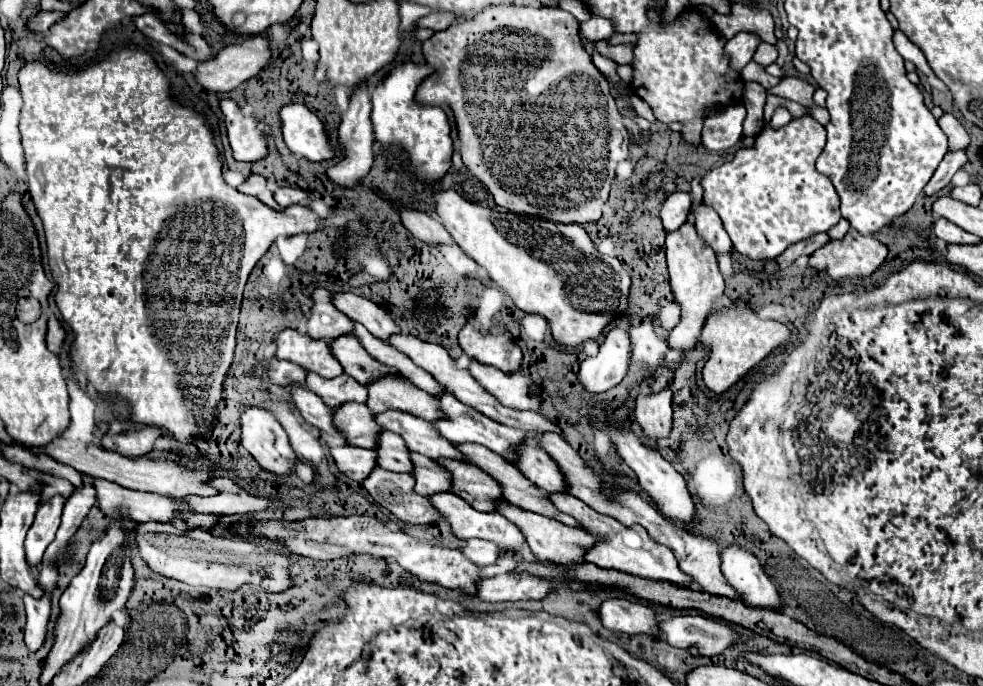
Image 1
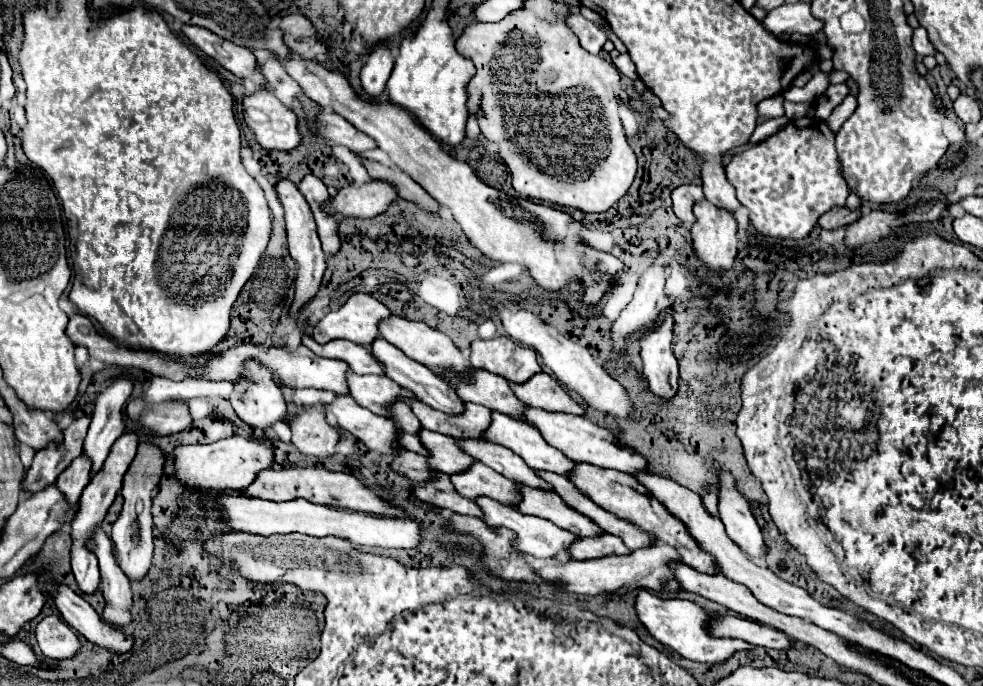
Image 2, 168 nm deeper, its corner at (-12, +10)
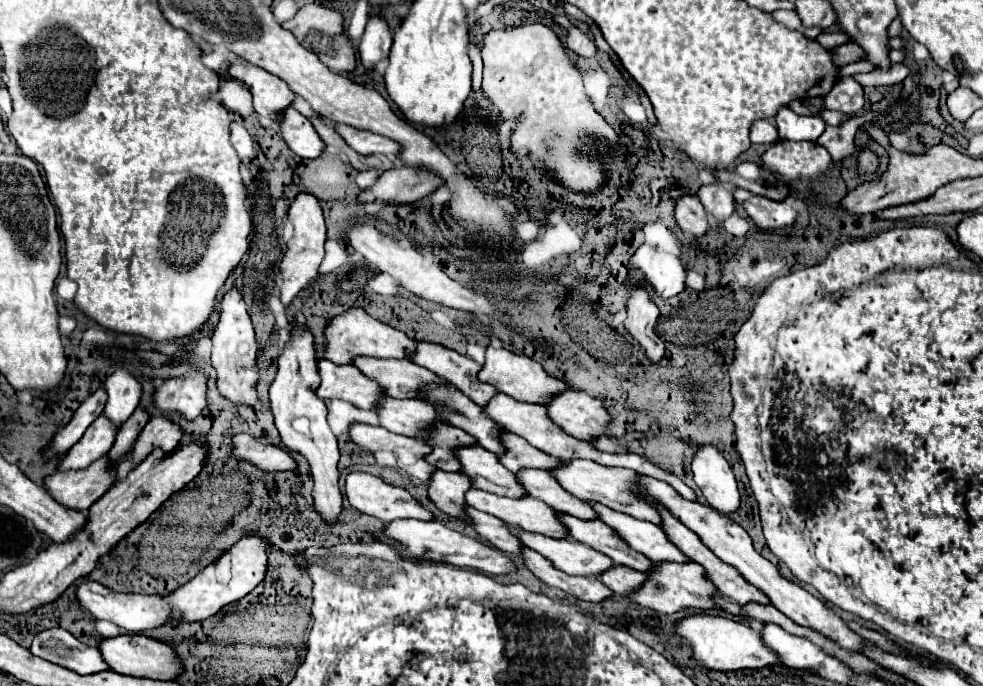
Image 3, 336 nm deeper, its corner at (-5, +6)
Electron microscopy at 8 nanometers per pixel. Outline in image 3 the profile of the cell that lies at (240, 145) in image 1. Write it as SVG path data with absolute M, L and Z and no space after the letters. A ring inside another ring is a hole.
M293 108L283 110L279 116L279 136L299 158L317 158L323 152L325 144L305 116Z

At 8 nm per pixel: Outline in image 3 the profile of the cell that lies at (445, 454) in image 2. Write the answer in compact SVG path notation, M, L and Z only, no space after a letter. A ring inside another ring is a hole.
M463 446L455 450L455 456L461 464L461 474L467 476L473 486L501 496L525 496L515 474L509 472L493 452L481 446Z

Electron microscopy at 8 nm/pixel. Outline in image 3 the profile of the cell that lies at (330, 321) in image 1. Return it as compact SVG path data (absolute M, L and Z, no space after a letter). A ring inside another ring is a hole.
M349 308L345 314L333 316L323 330L323 356L335 364L347 364L353 356L405 358L405 350L413 350L413 340L385 322L371 318L363 308Z

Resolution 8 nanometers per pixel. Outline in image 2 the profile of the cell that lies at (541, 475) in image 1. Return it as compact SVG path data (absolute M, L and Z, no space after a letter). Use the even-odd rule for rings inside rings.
M576 464L574 472L570 474L570 480L592 500L596 500L596 504L600 504L602 508L614 512L616 516L630 520L632 524L656 534L656 538L664 544L670 544L678 550L678 554L682 556L684 564L692 566L694 570L706 572L706 574L720 574L720 570L716 568L716 560L712 560L712 556L708 556L708 552L700 552L700 546L696 544L696 540L692 540L692 536L688 536L688 530L684 528L682 520L676 520L676 516L672 516L668 512L668 508L664 508L664 504L660 504L660 500L656 500L652 496L652 492L648 492L648 488L644 488L644 484L640 484L636 478L616 472L616 470L604 470L604 468L594 468L592 464Z

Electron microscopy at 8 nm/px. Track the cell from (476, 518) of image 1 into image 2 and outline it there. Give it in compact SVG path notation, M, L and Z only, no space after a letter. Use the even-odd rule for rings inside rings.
M482 496L482 498L476 498L476 504L482 508L484 520L486 520L490 526L494 526L494 528L504 526L504 528L516 532L518 538L514 540L514 546L520 548L520 550L526 552L526 554L532 554L534 558L544 558L544 560L546 560L546 558L556 558L558 554L568 556L568 544L572 544L572 540L578 538L576 534L566 532L566 530L558 528L556 524L552 524L552 522L548 522L548 520L542 520L542 518L538 518L538 516L522 514L522 512L518 512L516 508L508 508L508 506L504 506L504 504L496 504L496 500L488 500L488 498Z

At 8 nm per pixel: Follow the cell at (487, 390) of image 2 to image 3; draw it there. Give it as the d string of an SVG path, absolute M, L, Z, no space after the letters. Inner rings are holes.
M497 392L497 394L489 400L489 404L483 406L483 412L485 412L489 418L493 418L499 426L503 426L505 430L523 436L531 446L539 448L541 452L545 452L545 454L549 454L549 456L555 456L555 458L589 458L589 460L595 460L595 462L605 464L605 466L623 466L623 468L635 470L635 472L639 472L639 474L645 472L645 474L649 474L649 476L659 476L659 480L665 480L665 482L673 484L673 488L677 488L677 492L681 492L683 498L687 498L687 500L697 500L697 494L695 494L687 484L683 484L677 476L673 476L671 472L667 472L667 470L663 470L663 468L659 468L659 466L655 466L655 464L651 464L651 462L647 462L647 460L641 458L639 454L607 454L607 452L601 452L601 450L593 448L589 442L581 442L581 440L577 440L577 438L561 432L561 428L557 428L557 426L549 420L549 416L547 416L547 412L545 412L545 408L543 408L541 404L517 402L517 400L509 398L509 396L505 396L503 392Z

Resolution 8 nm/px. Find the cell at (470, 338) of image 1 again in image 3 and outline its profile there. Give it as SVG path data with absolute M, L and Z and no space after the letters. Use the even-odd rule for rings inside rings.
M487 346L487 358L485 358L485 364L483 364L481 372L477 374L477 378L481 382L487 382L487 384L495 386L499 392L503 390L507 396L511 396L515 400L537 402L537 404L545 404L545 400L549 400L549 396L553 392L567 390L567 386L561 380L551 378L549 374L545 374L541 364L531 360L529 356L515 354L515 352L505 350L505 348L493 348L493 346Z

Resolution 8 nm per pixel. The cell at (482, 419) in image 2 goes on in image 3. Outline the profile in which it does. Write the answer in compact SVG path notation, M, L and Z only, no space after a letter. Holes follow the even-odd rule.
M501 432L499 436L501 444L505 446L505 452L499 454L499 460L505 468L509 468L511 472L517 472L517 468L553 468L553 464L557 464L559 460L533 448L525 438L513 434L513 432Z

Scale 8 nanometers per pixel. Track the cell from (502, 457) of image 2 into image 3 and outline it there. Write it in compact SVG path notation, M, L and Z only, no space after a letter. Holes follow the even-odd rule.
M521 468L521 470L517 470L515 478L529 496L549 504L551 508L557 508L559 512L565 512L565 514L571 514L571 516L577 516L583 520L597 518L597 516L593 516L593 510L589 508L587 502L581 502L575 496L569 496L569 492L565 492L557 484L557 480L553 480L553 476L549 476L545 470Z

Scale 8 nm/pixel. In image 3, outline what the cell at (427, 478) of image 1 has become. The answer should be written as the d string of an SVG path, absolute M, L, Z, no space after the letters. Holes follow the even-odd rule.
M469 488L465 492L465 500L469 506L477 510L493 514L509 524L527 528L529 532L541 532L553 538L567 536L565 526L561 526L561 522L555 516L555 510L547 504L541 504L541 500L533 500L531 496L507 498L479 488Z

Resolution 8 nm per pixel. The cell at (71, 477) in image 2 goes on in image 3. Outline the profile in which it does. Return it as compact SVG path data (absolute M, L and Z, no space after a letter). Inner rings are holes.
M99 416L83 434L83 438L63 456L63 460L57 466L57 472L67 472L67 470L83 470L91 466L95 460L105 456L109 448L113 446L117 428L109 424L103 416Z

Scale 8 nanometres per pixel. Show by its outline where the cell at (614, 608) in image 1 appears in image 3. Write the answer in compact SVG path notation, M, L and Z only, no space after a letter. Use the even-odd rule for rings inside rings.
M689 614L685 618L675 620L673 632L683 638L691 646L691 656L699 660L709 670L743 670L743 668L765 668L765 666L783 666L769 648L761 642L761 634L749 626L745 626L741 620L719 616L719 614Z

